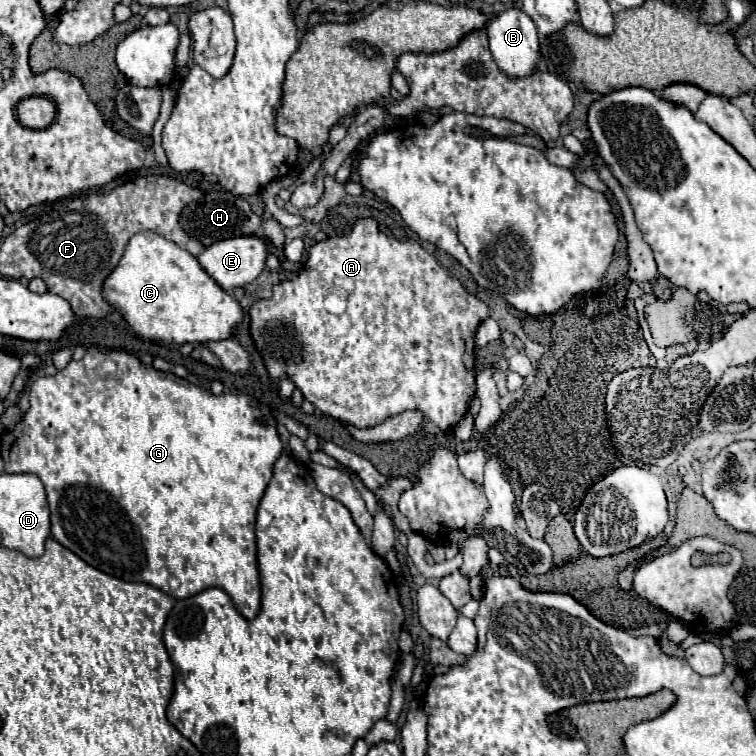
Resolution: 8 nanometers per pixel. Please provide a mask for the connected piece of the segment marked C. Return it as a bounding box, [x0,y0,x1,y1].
[103,232,243,344]

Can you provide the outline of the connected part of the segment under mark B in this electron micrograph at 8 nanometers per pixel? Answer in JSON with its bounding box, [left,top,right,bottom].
[487,6,539,76]

